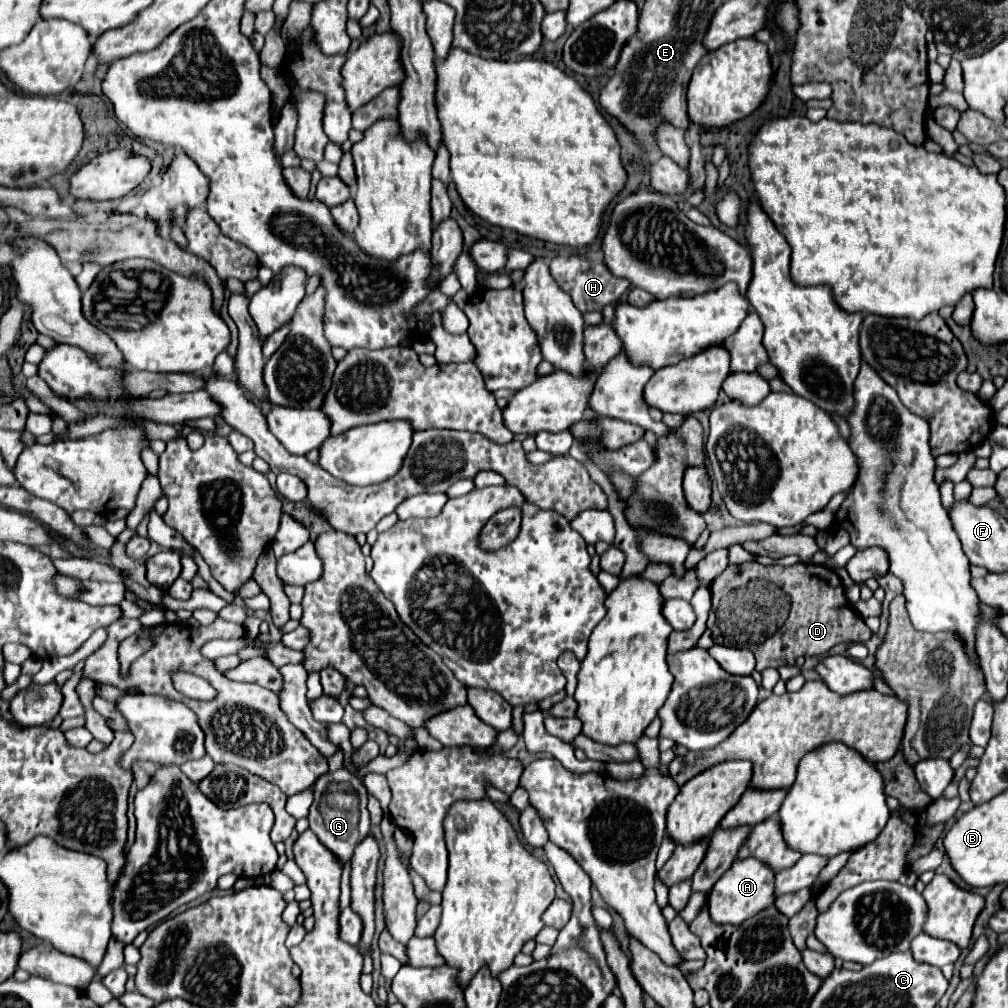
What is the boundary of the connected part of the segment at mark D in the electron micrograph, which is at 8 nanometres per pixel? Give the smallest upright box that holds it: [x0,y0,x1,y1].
[716,563,872,671]

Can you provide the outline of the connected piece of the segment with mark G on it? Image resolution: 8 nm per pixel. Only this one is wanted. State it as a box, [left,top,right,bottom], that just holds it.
[308,765,370,863]

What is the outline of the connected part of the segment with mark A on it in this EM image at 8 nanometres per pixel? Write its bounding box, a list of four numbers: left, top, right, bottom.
[708,857,774,925]

